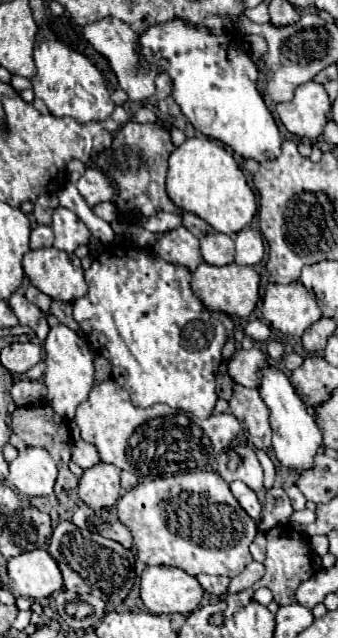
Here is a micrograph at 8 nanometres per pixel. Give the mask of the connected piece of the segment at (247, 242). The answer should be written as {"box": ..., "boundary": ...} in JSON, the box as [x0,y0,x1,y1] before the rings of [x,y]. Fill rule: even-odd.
{"box":[235,227,265,265],"boundary":[[[251,227],[241,229],[235,237],[235,245],[237,245],[237,255],[235,255],[237,265],[257,265],[265,255],[263,237],[257,229]]]}

